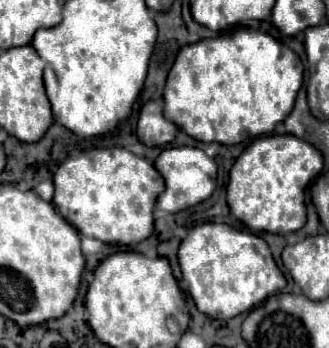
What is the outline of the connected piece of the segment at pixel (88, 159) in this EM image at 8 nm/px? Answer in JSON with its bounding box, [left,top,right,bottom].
[53,147,165,245]

